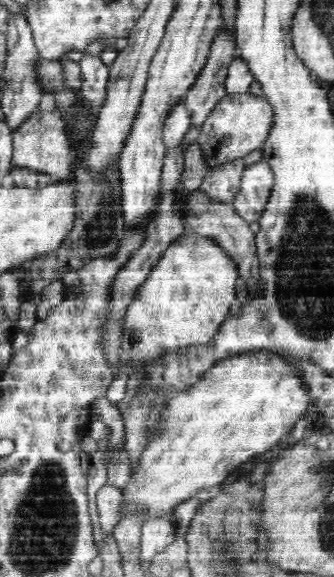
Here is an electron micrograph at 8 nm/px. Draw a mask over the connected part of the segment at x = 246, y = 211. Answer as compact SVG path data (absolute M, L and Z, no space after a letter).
M263 160L245 167L239 193L235 196L235 211L248 222L258 221L273 188L273 181L273 173Z

